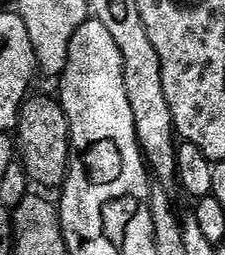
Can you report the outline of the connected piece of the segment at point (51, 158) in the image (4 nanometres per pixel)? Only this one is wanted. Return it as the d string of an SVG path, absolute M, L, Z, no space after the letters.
M31 96L22 105L16 130L16 153L35 186L57 190L70 169L70 124L61 104L50 97Z

